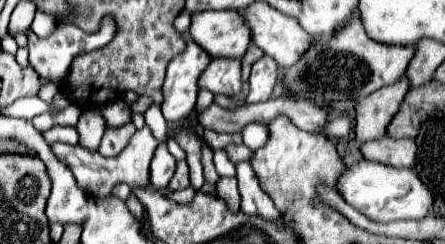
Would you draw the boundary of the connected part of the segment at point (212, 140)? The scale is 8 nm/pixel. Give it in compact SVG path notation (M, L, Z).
M204 130L202 138L204 138L204 144L208 144L212 150L218 150L224 144L230 144L230 142L242 144L242 138L238 134L218 134L218 132L212 132L212 130Z

